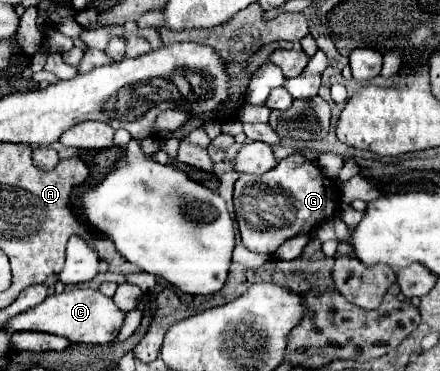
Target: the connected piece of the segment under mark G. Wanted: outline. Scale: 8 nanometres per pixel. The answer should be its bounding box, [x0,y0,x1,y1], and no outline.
[233,152,339,254]

